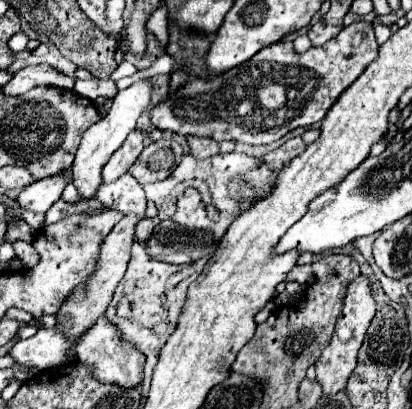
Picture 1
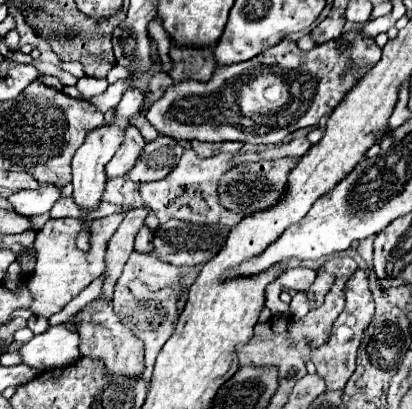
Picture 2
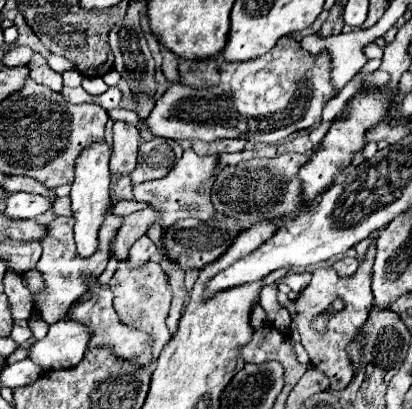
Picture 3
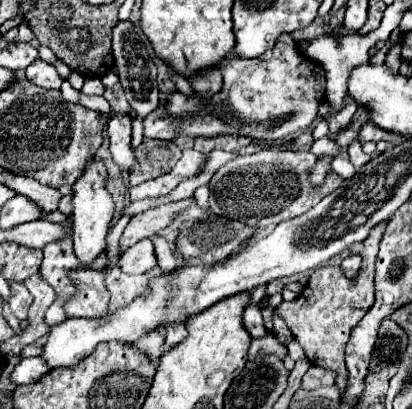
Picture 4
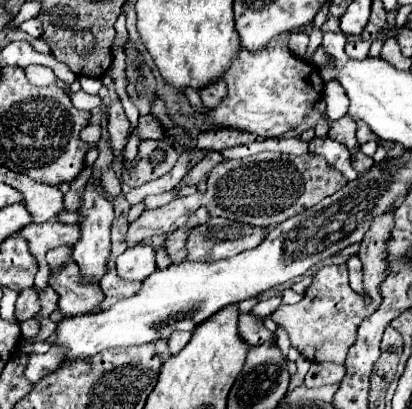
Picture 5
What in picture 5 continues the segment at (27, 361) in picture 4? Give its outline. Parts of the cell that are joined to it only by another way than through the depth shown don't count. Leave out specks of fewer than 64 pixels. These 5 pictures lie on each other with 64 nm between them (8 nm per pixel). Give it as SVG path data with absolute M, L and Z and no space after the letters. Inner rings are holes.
M50 348L46 354L40 354L40 356L28 356L28 364L26 364L22 376L28 382L36 384L36 380L40 380L46 374L54 372L56 368L60 368L62 360L64 360L64 350L60 350L60 348Z

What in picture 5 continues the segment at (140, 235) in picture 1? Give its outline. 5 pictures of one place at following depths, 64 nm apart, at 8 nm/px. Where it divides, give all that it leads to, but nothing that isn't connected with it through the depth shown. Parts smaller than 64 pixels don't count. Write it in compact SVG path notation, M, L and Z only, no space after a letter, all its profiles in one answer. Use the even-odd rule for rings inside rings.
M136 244L116 258L118 276L126 280L146 280L156 270L154 248L150 244Z

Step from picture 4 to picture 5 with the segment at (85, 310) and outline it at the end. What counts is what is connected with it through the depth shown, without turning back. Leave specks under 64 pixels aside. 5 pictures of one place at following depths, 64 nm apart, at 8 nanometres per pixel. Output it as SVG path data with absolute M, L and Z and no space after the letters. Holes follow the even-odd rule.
M70 260L60 274L50 276L48 284L58 292L58 310L64 316L98 312L104 300L100 284L84 284L84 280L80 280L80 268L76 268L74 260Z

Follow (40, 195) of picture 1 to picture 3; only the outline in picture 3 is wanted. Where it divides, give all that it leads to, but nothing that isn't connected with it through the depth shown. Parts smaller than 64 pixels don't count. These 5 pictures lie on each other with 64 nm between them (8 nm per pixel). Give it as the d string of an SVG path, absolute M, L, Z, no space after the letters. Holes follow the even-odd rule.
M16 192L8 196L8 208L4 210L10 218L36 218L38 214L52 208L52 200L46 196L34 196L26 192Z

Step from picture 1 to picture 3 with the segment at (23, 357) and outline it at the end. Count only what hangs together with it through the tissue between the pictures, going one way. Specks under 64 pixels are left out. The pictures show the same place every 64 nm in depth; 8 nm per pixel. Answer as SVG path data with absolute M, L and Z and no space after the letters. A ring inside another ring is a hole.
M60 320L50 326L42 340L36 340L28 348L28 360L38 364L44 372L72 368L82 360L88 340L90 332L82 324Z

